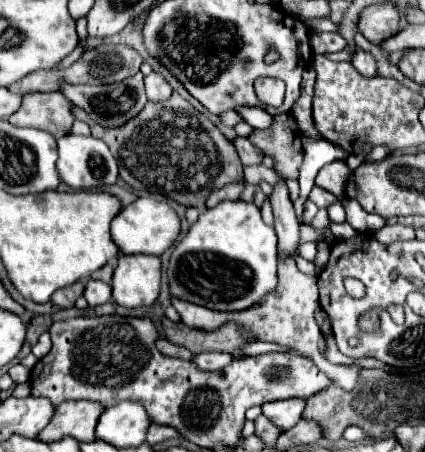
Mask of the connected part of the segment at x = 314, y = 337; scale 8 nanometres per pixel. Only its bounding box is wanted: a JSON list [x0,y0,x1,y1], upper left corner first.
[173,244,361,390]

